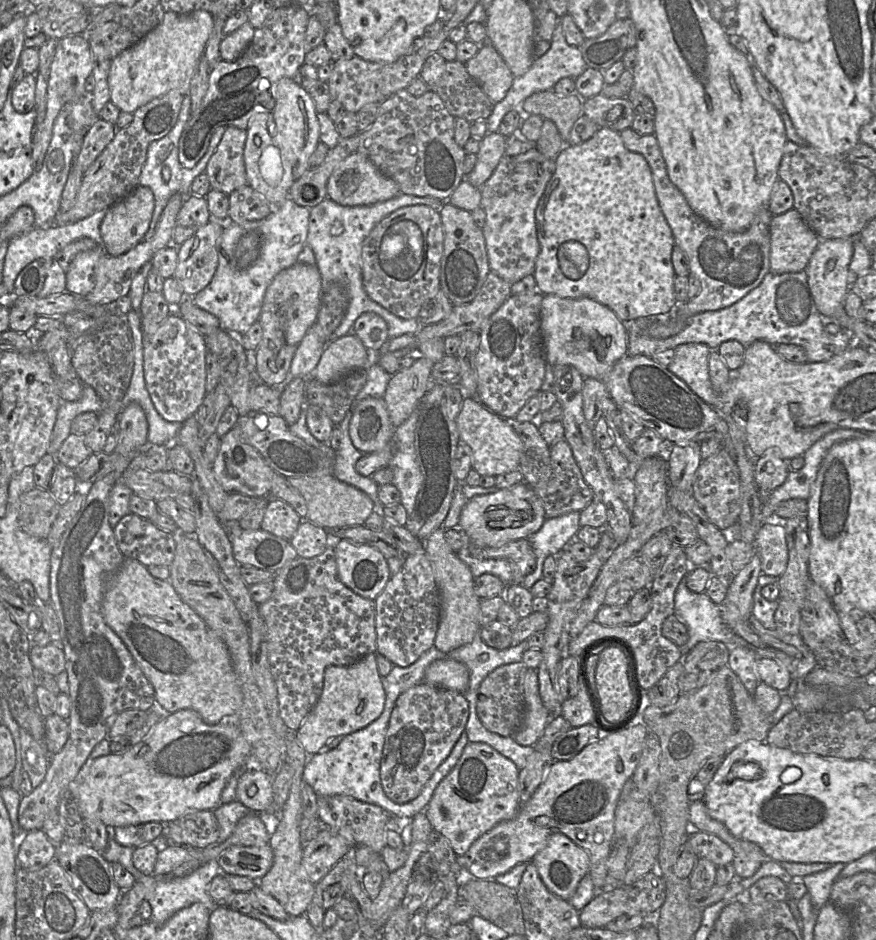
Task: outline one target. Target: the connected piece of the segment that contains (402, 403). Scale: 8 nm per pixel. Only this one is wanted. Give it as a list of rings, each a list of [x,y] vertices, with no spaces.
[[[416,355],[411,367],[391,376],[383,400],[394,428],[414,412],[430,388],[433,366],[431,360]]]

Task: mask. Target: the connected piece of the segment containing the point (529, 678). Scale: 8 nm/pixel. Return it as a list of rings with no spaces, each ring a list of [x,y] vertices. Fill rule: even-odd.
[[[528,669],[524,677],[526,710],[521,727],[513,735],[522,746],[535,746],[542,737],[551,719],[539,693],[539,679],[536,669]]]

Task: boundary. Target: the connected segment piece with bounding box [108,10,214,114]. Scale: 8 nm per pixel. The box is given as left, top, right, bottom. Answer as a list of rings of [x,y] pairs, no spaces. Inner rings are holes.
[[[196,10],[187,14],[179,14],[175,12],[168,12],[164,15],[161,23],[156,26],[153,30],[151,30],[145,37],[143,37],[139,42],[137,42],[132,47],[126,49],[121,52],[116,58],[114,58],[111,62],[109,76],[108,76],[108,84],[110,89],[111,101],[115,104],[120,111],[127,112],[133,114],[138,108],[144,106],[151,100],[155,98],[159,98],[168,94],[169,92],[178,92],[183,96],[189,95],[190,84],[196,69],[196,66],[200,60],[200,58],[204,55],[204,50],[211,34],[211,31],[214,26],[214,17],[211,13],[205,10]]]

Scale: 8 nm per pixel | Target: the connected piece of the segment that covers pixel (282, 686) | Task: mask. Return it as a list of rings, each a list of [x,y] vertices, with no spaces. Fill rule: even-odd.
[[[329,546],[325,552],[317,557],[307,559],[297,557],[288,562],[278,572],[273,579],[274,590],[271,597],[264,603],[258,604],[259,612],[265,622],[267,629],[267,648],[271,673],[277,688],[279,711],[281,718],[287,728],[295,733],[311,712],[319,700],[324,686],[324,672],[329,666],[349,666],[357,662],[366,655],[376,653],[376,608],[375,601],[364,598],[345,586],[338,577],[337,562],[333,546]]]

